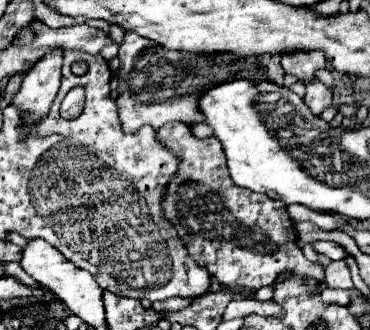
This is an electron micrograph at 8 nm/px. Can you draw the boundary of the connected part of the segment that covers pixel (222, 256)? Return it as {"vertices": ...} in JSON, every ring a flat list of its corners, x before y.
{"vertices":[[174,122,174,124,166,124,164,128,160,128,160,130,156,132,156,140,158,140,164,148,168,148,170,152,174,152,174,156,180,160,176,174,170,178,170,182,168,182,166,188,164,188,164,196,162,196,164,218,172,224,172,228,178,230,180,240,186,244,188,256,190,256,198,266,206,268,206,270,210,272,210,276,214,276,224,288,234,290,234,292,238,292,238,290,254,292,254,290,258,290,258,288,270,286,282,272,292,272,294,276,300,276,302,280,318,280,318,282,324,280,324,268,322,268,320,264,314,264,314,262,306,260,304,254,302,254,302,250,296,246,296,228,294,228,294,222,290,220,290,216,288,216,288,212,286,212,286,204,282,204,280,200,272,200,272,198,268,198,268,196,262,196,262,194,254,194,254,192,250,192,250,190,246,190,246,188,238,188,238,186,230,180,230,174,226,172,226,160,224,160,224,156,222,156,222,148,220,148,220,144,218,144,216,138,210,136,210,138,200,140,200,138,196,138,196,136,192,136,192,134,188,132,188,126,186,126,186,124,182,124,182,122]]}

